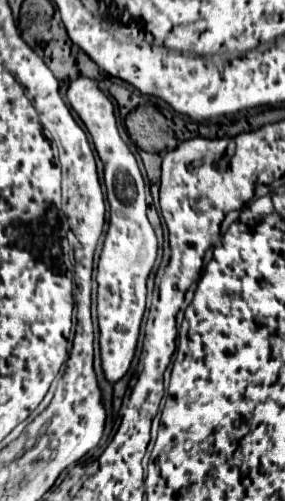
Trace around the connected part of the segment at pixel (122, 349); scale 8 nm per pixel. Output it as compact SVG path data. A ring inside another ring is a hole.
M90 78L72 80L66 100L88 128L94 148L104 162L104 184L110 202L110 224L100 252L96 282L98 282L98 324L100 324L100 358L102 370L110 384L118 382L130 368L136 352L140 324L146 310L146 280L154 268L159 242L148 217L146 183L136 158L116 128L114 106L108 96Z

